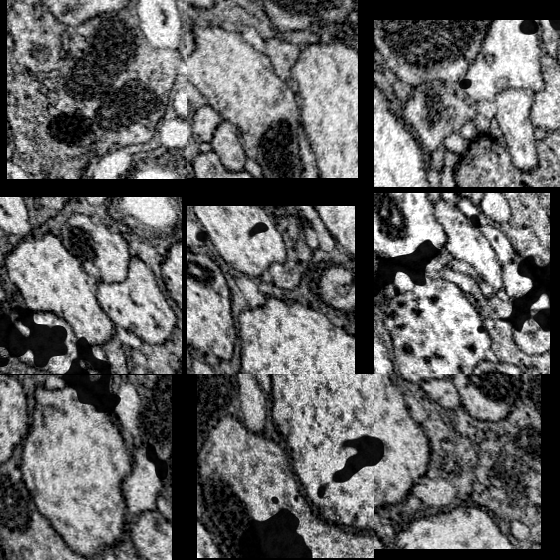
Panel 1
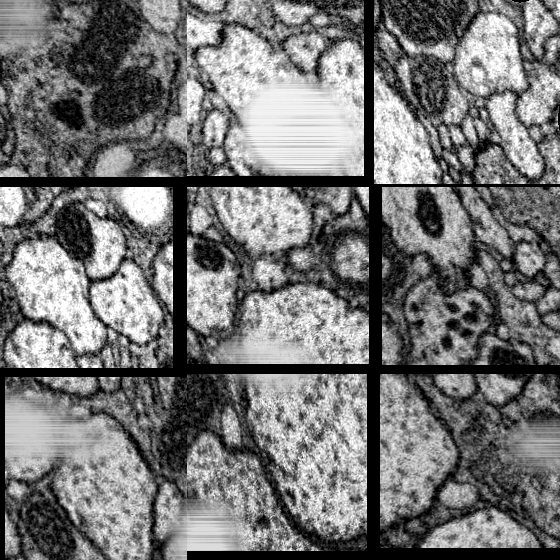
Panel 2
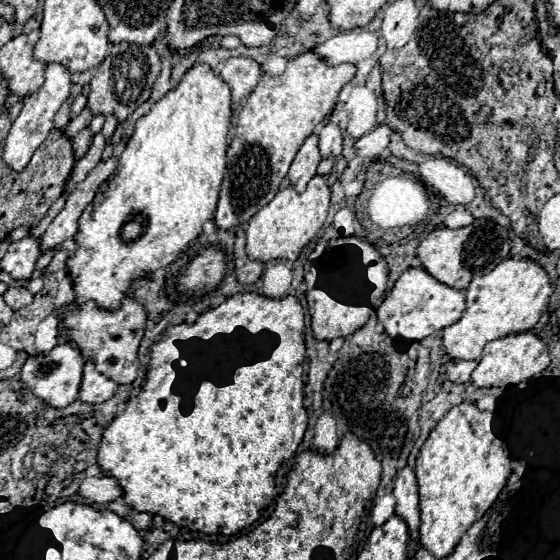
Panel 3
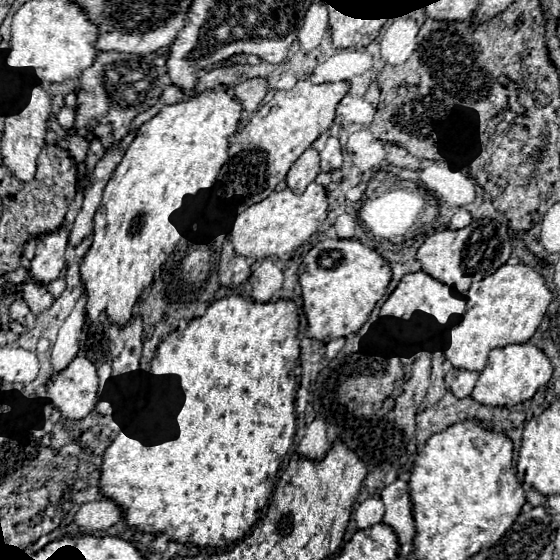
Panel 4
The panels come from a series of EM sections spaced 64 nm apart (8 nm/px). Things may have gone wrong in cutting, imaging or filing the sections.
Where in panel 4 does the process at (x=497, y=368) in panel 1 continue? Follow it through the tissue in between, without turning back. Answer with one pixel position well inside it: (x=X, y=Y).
(x=74, y=390)

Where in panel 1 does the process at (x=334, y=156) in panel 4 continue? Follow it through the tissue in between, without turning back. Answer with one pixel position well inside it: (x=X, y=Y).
(x=206, y=121)

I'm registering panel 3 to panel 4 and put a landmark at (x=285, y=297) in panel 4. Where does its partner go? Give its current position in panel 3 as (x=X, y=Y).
(x=292, y=298)

